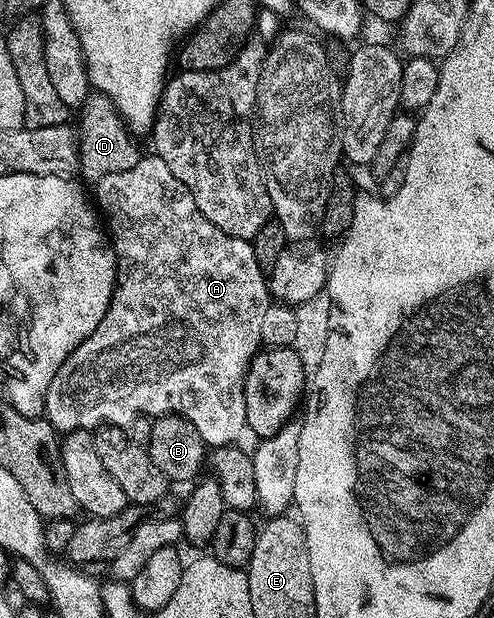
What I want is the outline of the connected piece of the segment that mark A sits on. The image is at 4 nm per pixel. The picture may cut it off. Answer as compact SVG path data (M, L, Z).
M140 157L139 162L133 164L133 168L125 168L125 172L113 172L109 176L98 179L94 186L93 198L105 219L109 241L115 251L115 291L101 324L97 324L95 331L70 354L65 364L57 368L57 376L53 376L43 401L47 421L55 431L71 434L74 430L94 431L101 426L130 427L134 423L131 421L138 414L151 414L150 416L179 414L187 418L189 424L197 428L197 432L201 432L201 440L208 447L238 443L239 437L247 430L243 385L247 379L247 372L251 369L251 361L263 346L261 323L269 305L268 275L257 264L257 256L253 256L251 242L246 238L229 236L221 232L221 228L209 224L209 220L201 216L201 208L197 208L197 200L193 200L189 188L185 188L185 184L181 184L181 180L177 180L177 176L169 172L165 160L160 158Z

